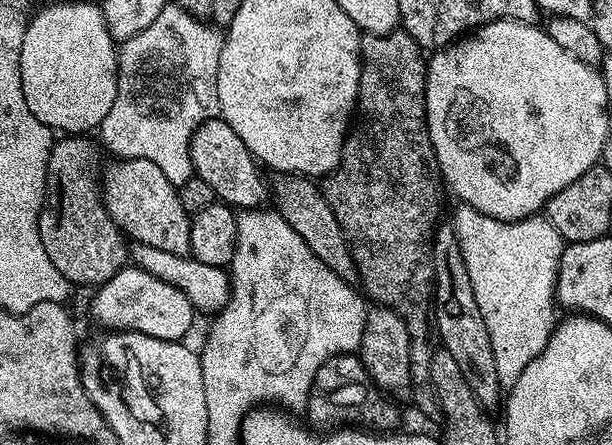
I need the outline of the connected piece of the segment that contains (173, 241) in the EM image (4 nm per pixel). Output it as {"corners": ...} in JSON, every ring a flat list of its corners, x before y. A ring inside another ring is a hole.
{"corners":[[114,160,106,170,106,182,104,178,104,201,110,217,127,239,135,238,142,246,164,248,164,252,189,255,191,215,181,203,179,187,173,186,152,160]]}

